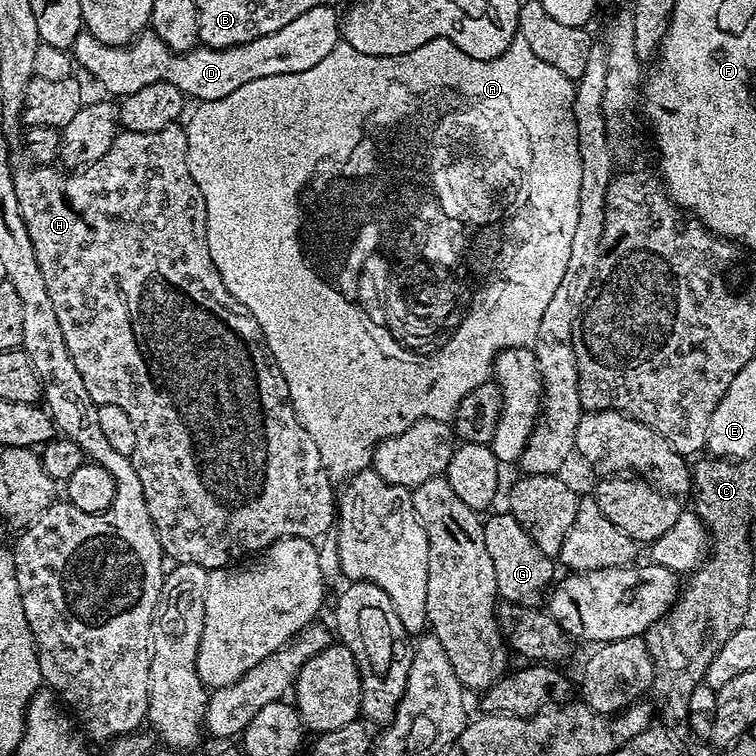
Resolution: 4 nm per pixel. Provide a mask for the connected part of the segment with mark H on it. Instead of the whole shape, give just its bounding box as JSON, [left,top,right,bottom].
[13,123,338,570]

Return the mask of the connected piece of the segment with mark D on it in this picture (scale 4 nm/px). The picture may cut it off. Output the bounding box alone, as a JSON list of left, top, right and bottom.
[70,2,341,102]

